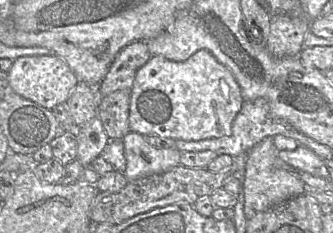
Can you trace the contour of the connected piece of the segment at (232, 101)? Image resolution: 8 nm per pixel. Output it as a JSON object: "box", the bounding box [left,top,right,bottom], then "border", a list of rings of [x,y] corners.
{"box":[129,49,243,141],"border":[[[200,49],[187,60],[180,62],[168,60],[163,56],[152,55],[137,71],[133,86],[130,90],[129,128],[131,131],[140,133],[143,136],[158,135],[161,137],[172,138],[174,140],[198,141],[210,138],[220,138],[231,134],[233,120],[241,109],[243,102],[241,88],[232,72],[226,66],[221,64],[208,50]]]}

